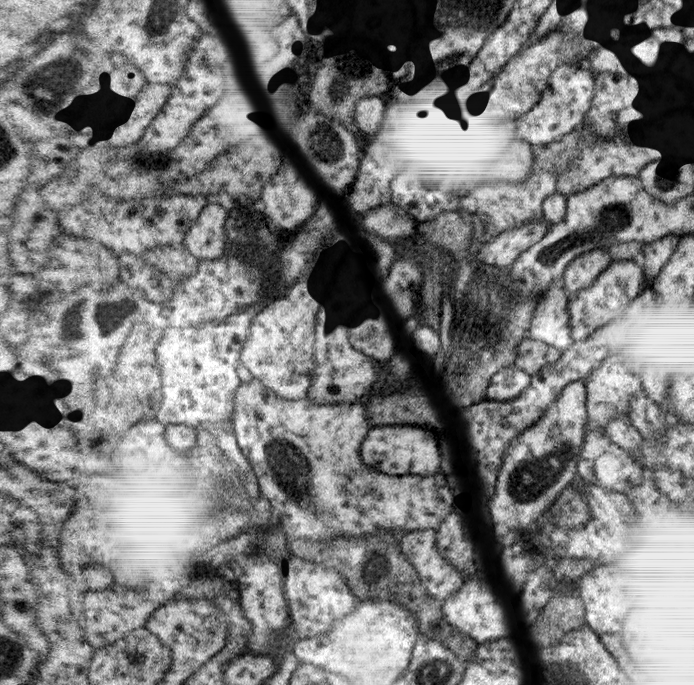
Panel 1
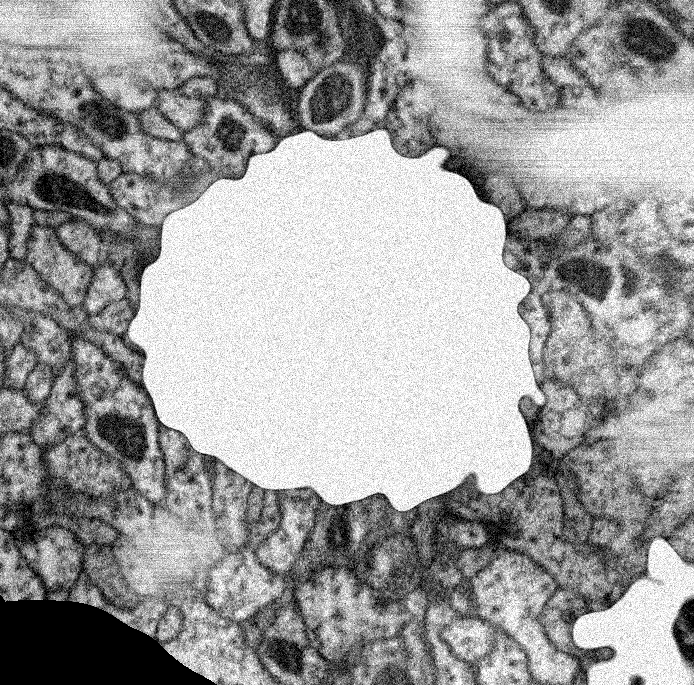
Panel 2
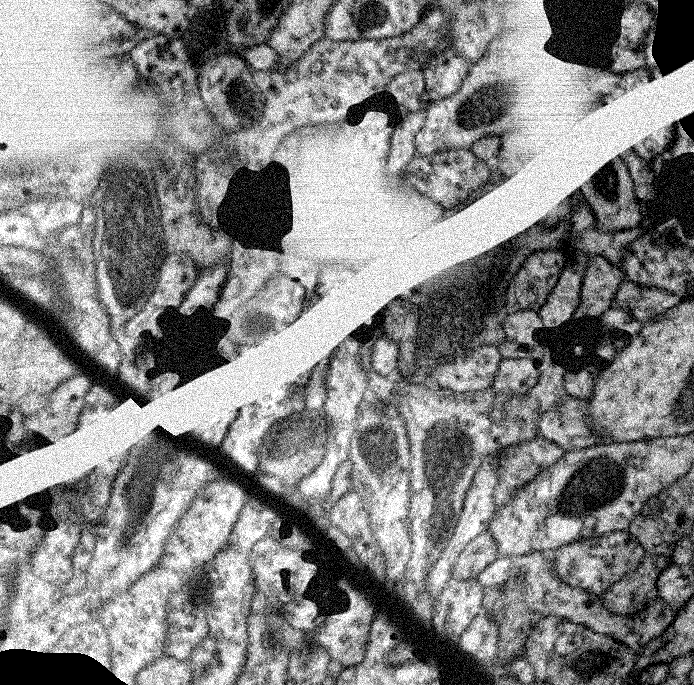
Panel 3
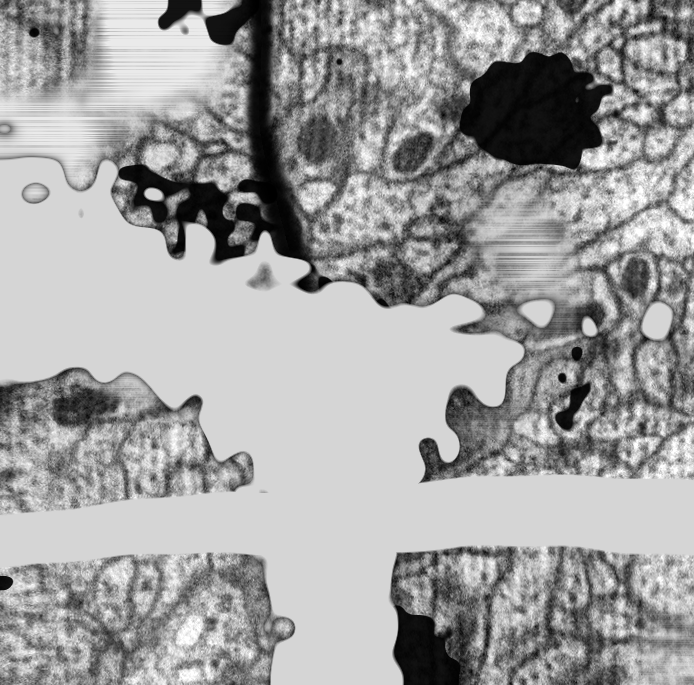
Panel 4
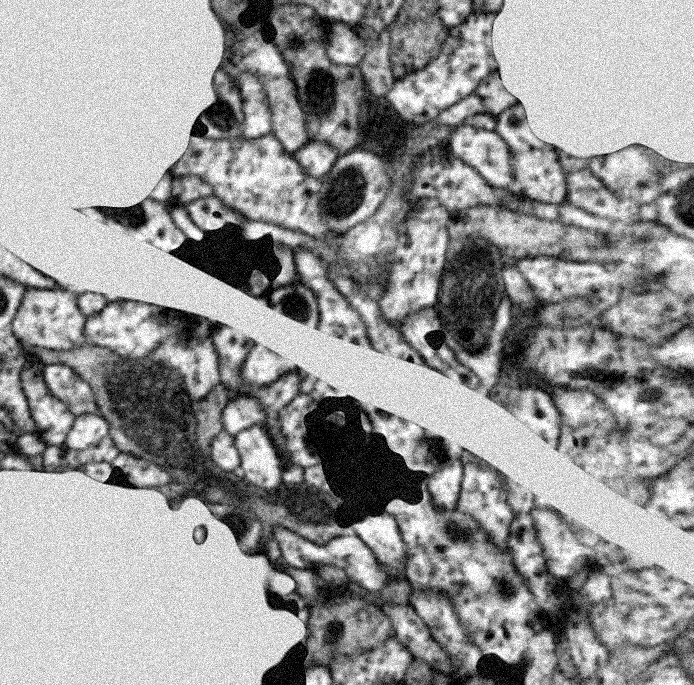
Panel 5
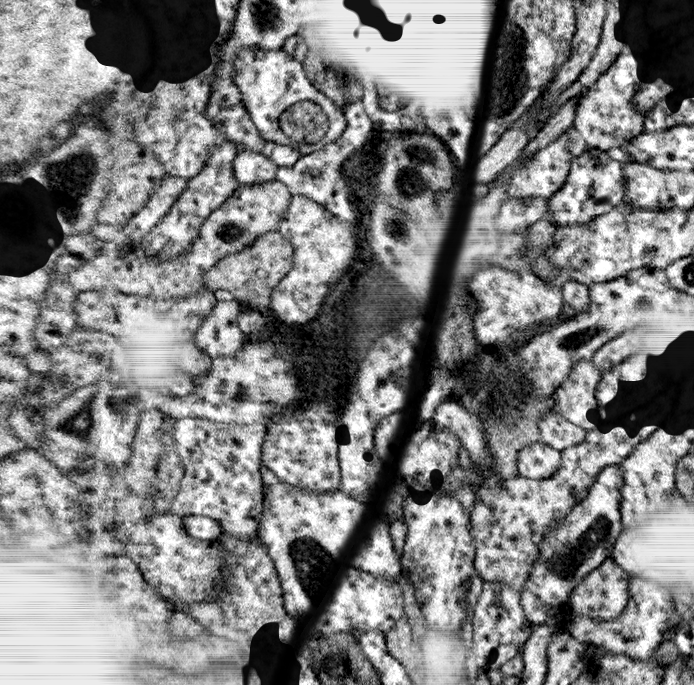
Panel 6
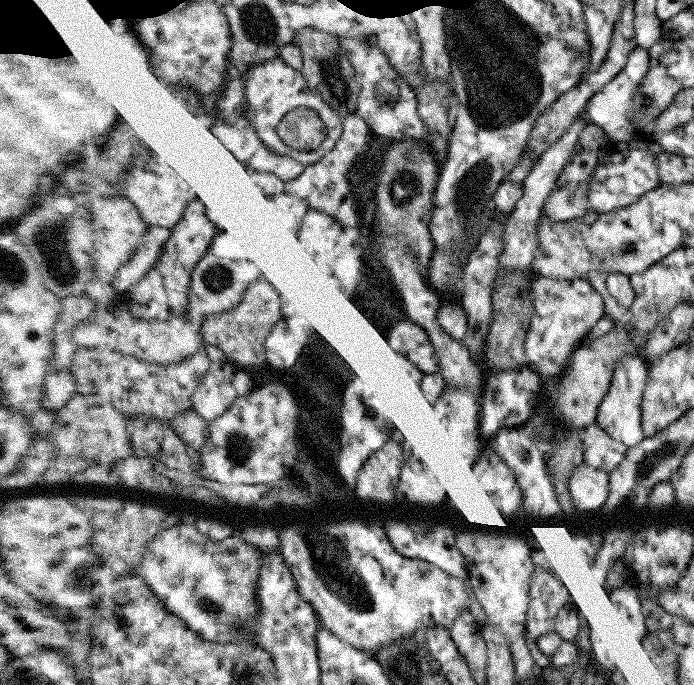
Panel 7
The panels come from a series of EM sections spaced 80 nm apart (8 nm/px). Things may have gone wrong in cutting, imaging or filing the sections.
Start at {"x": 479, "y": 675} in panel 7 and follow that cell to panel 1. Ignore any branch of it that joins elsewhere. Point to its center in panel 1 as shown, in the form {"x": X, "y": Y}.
{"x": 457, "y": 549}

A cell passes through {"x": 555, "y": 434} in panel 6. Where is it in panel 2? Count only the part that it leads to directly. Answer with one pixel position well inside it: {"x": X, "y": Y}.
{"x": 118, "y": 317}

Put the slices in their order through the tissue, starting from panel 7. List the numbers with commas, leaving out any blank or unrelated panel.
7, 6, 1, 2, 4, 5, 3

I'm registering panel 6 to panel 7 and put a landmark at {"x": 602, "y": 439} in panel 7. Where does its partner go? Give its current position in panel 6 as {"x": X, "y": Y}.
{"x": 552, "y": 419}

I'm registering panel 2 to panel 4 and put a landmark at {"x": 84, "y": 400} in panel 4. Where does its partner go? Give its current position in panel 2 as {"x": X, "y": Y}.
{"x": 583, "y": 269}

